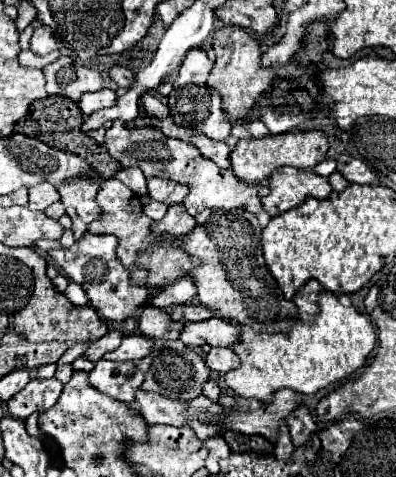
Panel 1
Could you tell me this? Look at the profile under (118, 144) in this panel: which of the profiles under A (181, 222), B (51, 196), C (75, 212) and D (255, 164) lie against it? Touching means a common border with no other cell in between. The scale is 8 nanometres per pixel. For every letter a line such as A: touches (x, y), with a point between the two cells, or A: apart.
A: touches (187, 210)
B: apart
C: apart
D: touches (241, 179)

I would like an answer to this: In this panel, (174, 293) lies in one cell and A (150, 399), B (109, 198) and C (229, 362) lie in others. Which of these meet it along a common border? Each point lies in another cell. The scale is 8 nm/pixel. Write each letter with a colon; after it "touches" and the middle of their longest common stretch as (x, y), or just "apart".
A: apart
B: touches (157, 294)
C: apart

